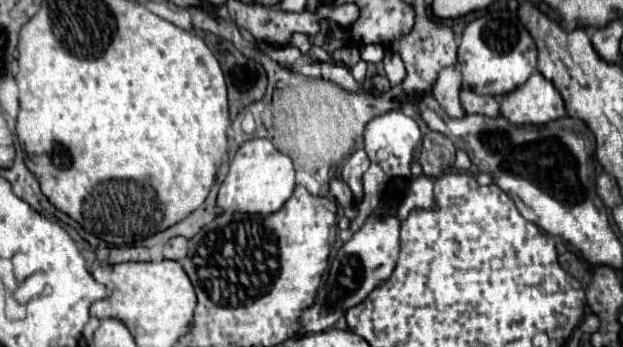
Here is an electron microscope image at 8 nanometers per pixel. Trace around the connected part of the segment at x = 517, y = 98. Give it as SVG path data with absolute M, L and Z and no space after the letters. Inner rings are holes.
M536 71L524 85L502 97L502 117L516 125L544 125L566 117L566 109L554 85Z

